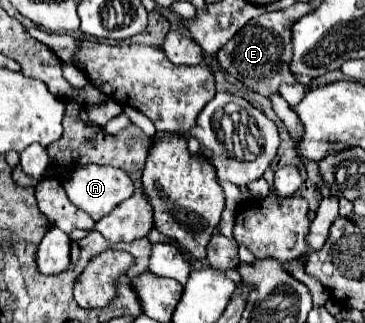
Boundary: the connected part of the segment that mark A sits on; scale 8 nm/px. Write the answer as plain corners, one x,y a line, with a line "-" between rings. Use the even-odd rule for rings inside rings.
95,164
73,170
71,176
63,182
63,186
65,186
69,200
77,208
85,210
95,222
101,220
103,216
107,216
117,204
121,204
123,200
127,200
135,192
135,184
127,176
125,170
119,170
119,168
113,168
113,166
95,166

